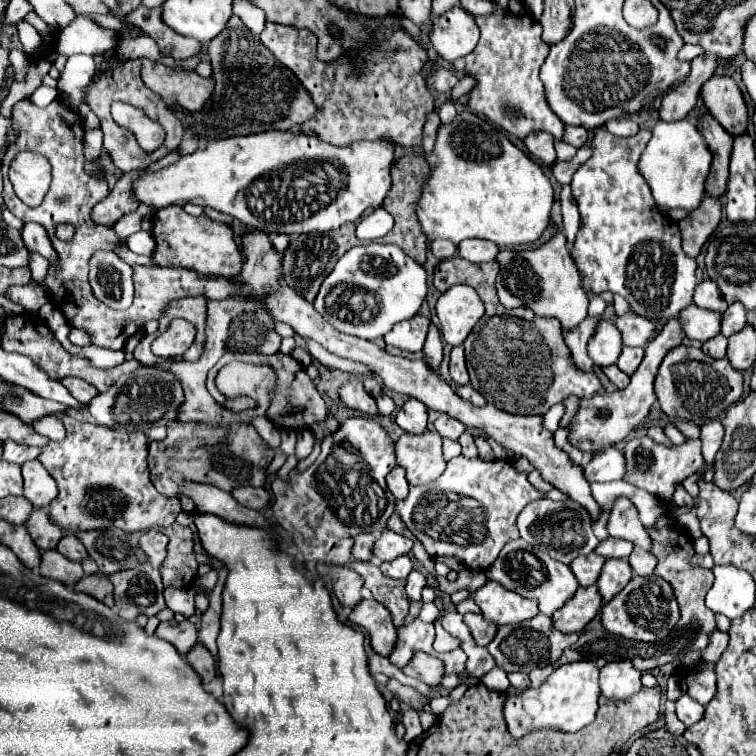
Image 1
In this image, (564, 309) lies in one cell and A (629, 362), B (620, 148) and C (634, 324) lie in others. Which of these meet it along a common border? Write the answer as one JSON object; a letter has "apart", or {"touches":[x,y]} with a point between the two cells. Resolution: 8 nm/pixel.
{"A":"apart","B":{"touches":[581,281]},"C":"apart"}

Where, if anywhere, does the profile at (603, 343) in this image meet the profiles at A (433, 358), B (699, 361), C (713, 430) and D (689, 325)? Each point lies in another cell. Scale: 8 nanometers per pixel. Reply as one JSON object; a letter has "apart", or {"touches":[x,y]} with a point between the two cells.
{"A":"apart","B":"apart","C":"apart","D":"apart"}

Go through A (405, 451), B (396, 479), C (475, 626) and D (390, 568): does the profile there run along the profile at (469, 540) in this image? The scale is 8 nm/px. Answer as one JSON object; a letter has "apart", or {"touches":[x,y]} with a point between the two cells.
{"A":{"touches":[430,481]},"B":{"touches":[406,495]},"C":"apart","D":"apart"}

